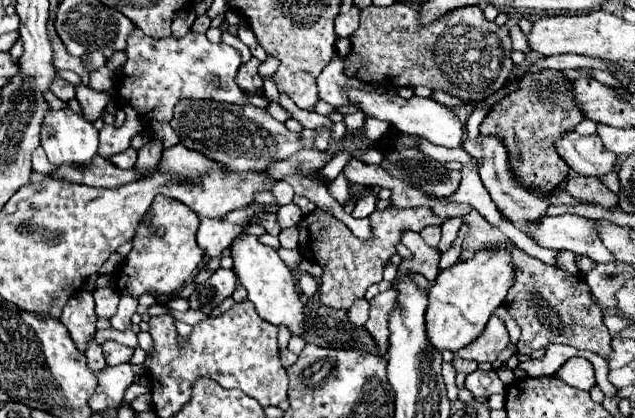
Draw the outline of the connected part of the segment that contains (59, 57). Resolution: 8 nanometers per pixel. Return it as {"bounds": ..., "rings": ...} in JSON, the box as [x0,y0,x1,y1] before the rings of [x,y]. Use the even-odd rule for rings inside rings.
{"bounds":[48,17,84,75],"rings":[[[50,17],[50,21],[48,21],[48,37],[50,37],[52,51],[54,51],[54,57],[52,57],[54,67],[56,69],[70,69],[70,71],[76,71],[78,75],[82,75],[84,73],[82,59],[76,59],[76,57],[68,55],[68,51],[64,49],[64,45],[60,43],[60,39],[56,35],[56,29],[54,29],[54,17]]]}

